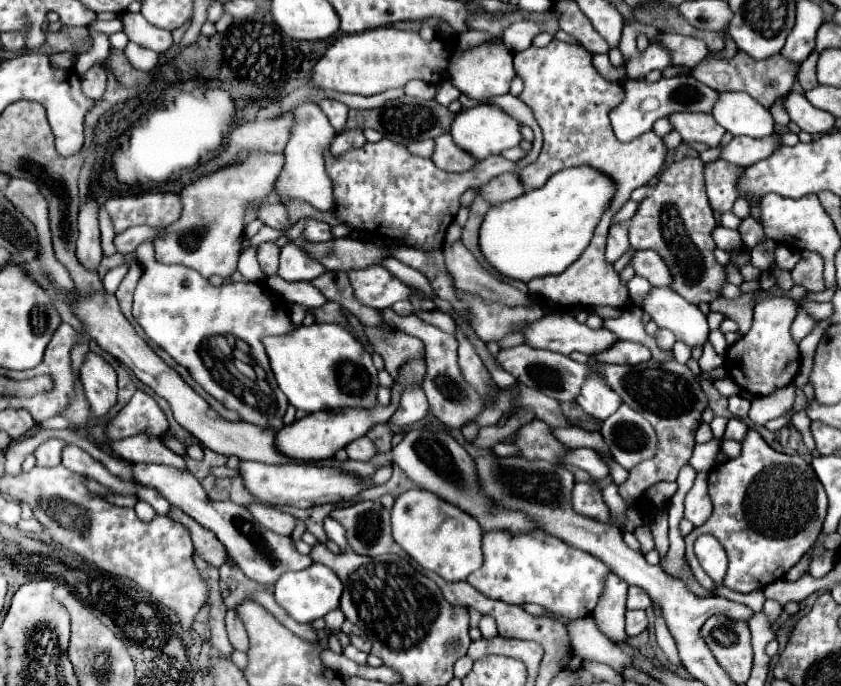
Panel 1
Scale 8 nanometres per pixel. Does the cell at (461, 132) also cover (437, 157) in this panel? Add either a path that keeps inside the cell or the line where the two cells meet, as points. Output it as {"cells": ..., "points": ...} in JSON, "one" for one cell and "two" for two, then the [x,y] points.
{"cells":"two","points":[[449,133],[454,143],[462,151],[474,157],[477,162]]}

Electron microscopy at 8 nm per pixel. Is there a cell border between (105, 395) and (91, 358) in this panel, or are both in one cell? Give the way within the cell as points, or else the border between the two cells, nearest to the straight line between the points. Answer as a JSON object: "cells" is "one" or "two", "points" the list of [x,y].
{"cells":"one","points":[[111,390]]}

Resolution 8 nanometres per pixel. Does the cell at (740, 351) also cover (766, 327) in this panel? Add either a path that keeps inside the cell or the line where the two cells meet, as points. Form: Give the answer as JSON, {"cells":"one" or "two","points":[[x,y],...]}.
{"cells":"one","points":[[761,341]]}

